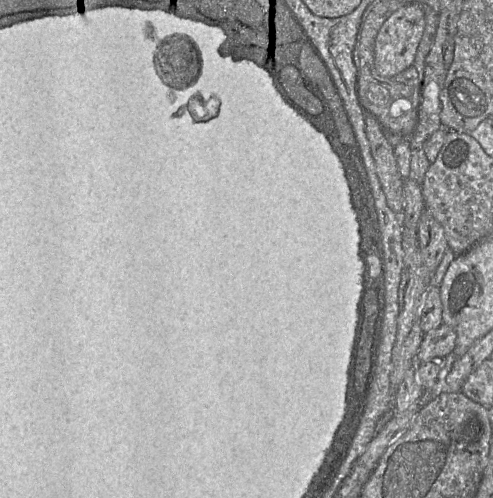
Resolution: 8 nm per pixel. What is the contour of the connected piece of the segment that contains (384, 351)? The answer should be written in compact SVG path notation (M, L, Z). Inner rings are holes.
M393 303L386 305L384 322L383 322L383 335L382 342L379 348L379 357L377 361L377 366L375 369L374 380L371 386L370 395L368 403L366 406L366 412L363 417L363 421L357 433L357 436L352 444L352 447L348 453L348 456L341 467L339 474L335 480L341 482L351 470L353 464L360 458L360 456L365 452L371 441L377 435L377 427L381 420L388 417L389 415L394 415L394 396L395 390L391 385L391 372L392 372L392 353L397 339L398 333L398 316L399 316L399 305L398 303Z

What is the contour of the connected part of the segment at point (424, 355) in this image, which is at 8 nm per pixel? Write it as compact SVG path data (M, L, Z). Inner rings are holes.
M444 323L437 329L426 333L419 348L417 363L447 358L454 351L456 339L454 329Z

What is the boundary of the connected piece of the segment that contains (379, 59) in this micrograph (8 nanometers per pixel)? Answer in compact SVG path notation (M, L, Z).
M411 3L395 11L380 28L375 42L375 68L383 77L392 77L413 66L425 29L424 6Z

